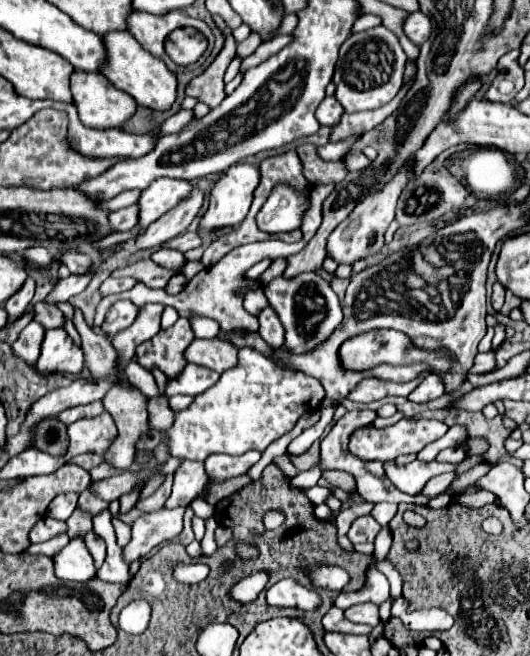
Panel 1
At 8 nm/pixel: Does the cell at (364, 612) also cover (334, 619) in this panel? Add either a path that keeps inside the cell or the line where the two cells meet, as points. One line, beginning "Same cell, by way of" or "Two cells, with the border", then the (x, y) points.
Two cells, with the border (344, 610), (345, 617), (347, 617), (349, 621), (354, 621), (355, 623), (360, 624), (367, 624), (370, 625), (372, 628)

